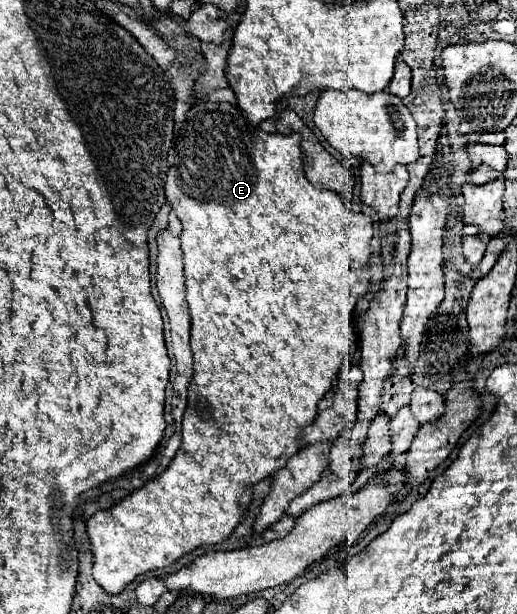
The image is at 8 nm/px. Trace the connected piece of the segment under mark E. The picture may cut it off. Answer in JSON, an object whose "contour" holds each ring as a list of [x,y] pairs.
{"contour":[[[197,103],[189,109],[187,113],[187,119],[181,123],[181,129],[179,129],[179,137],[175,141],[175,155],[173,155],[173,165],[169,167],[169,173],[167,173],[167,183],[165,183],[165,197],[167,197],[167,203],[173,207],[175,215],[179,217],[183,229],[181,229],[181,249],[183,249],[183,263],[185,263],[185,299],[187,299],[187,305],[189,305],[189,311],[191,311],[191,349],[193,349],[193,379],[189,383],[189,403],[187,403],[187,409],[185,409],[185,415],[183,415],[183,433],[181,433],[181,447],[177,451],[177,455],[173,457],[173,461],[169,463],[169,467],[155,479],[147,481],[141,489],[137,489],[135,493],[131,493],[129,497],[121,499],[119,503],[115,503],[111,509],[105,509],[105,511],[97,511],[89,521],[87,521],[87,535],[89,535],[89,541],[93,545],[93,577],[95,581],[103,587],[103,591],[107,591],[107,595],[119,595],[131,581],[135,581],[137,575],[141,573],[147,573],[147,571],[155,571],[155,569],[163,569],[163,567],[169,567],[171,563],[175,563],[177,559],[181,559],[183,555],[191,553],[193,549],[201,547],[201,545],[217,545],[221,541],[225,541],[233,531],[235,527],[241,523],[243,515],[247,513],[249,509],[249,503],[253,499],[253,485],[263,481],[265,477],[271,477],[273,473],[277,473],[279,469],[285,467],[287,459],[291,455],[295,455],[299,451],[299,441],[301,441],[301,433],[303,433],[303,427],[313,423],[315,417],[317,417],[317,403],[331,391],[333,387],[333,381],[335,377],[339,375],[339,369],[341,365],[348,364],[353,355],[358,349],[357,340],[358,335],[355,327],[355,312],[357,307],[357,301],[369,293],[369,285],[371,285],[371,275],[367,271],[367,265],[371,261],[371,237],[373,237],[373,221],[363,215],[363,213],[351,213],[347,209],[347,205],[341,201],[339,195],[335,195],[333,191],[325,191],[325,189],[315,189],[307,179],[305,179],[305,173],[303,173],[303,159],[301,159],[301,137],[299,133],[291,133],[291,135],[279,135],[279,133],[265,133],[261,129],[255,129],[253,133],[247,129],[247,117],[243,115],[243,111],[237,107],[237,105],[231,105],[231,103]]]}

